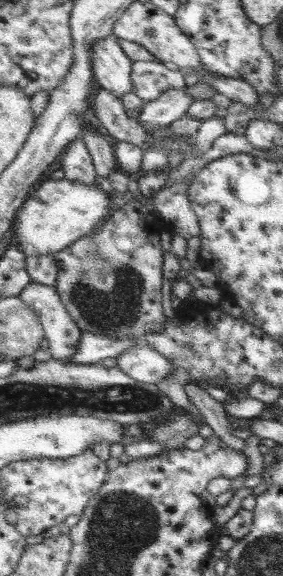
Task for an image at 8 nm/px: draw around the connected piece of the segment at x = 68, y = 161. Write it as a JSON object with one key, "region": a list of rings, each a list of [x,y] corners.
{"region":[[[79,137],[77,141],[73,141],[67,151],[63,153],[63,173],[65,179],[79,179],[85,183],[93,183],[97,181],[97,167],[95,167],[95,159],[91,155],[91,149],[87,147],[87,143]]]}

